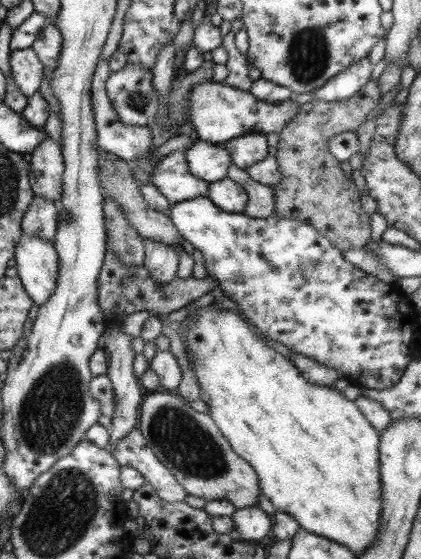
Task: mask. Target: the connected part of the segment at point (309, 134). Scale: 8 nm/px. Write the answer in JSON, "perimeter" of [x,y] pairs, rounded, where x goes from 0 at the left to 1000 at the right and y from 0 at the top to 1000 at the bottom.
{"perimeter":[[[876,140],[855,163],[815,181],[770,182],[748,175],[708,188],[701,209],[663,236],[653,288],[665,326],[651,331],[651,381],[748,408],[805,449],[848,445],[881,424],[876,383],[855,369],[855,347],[836,318],[819,315],[805,288],[777,268],[777,250],[810,236],[843,236],[903,177],[898,150]]]}

